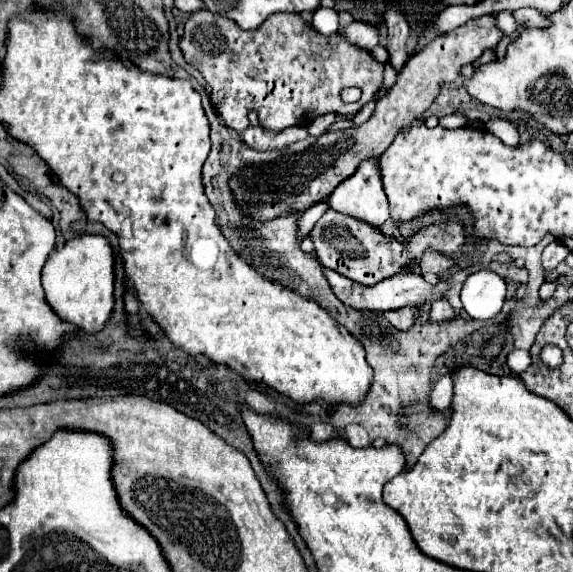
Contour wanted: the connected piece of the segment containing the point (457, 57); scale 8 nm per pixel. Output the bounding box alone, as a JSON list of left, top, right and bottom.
[232,16,502,222]

